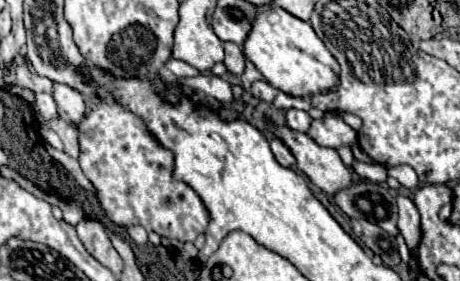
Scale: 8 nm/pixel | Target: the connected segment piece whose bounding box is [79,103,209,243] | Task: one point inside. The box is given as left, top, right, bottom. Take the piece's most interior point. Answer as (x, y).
(131, 172)

